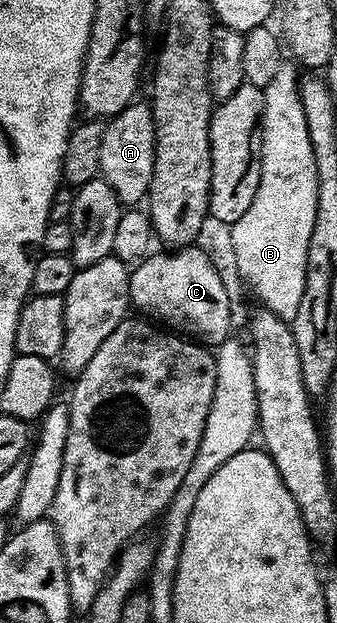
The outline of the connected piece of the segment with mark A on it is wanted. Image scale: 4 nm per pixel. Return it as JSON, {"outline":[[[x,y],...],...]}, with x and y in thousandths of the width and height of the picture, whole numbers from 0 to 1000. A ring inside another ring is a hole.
{"outline":[[[439,165],[380,167],[347,186],[309,201],[303,233],[294,239],[297,287],[315,289],[341,305],[362,329],[407,327],[433,319],[460,273],[460,202],[454,175]]]}

